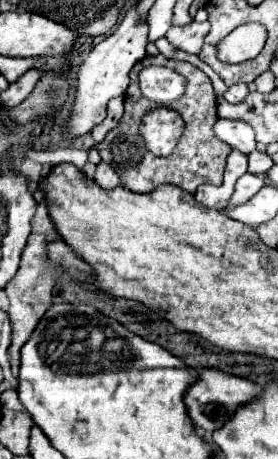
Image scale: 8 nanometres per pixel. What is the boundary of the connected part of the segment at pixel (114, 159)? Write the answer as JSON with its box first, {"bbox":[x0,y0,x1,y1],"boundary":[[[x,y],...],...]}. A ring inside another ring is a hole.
{"bbox":[95,55,231,193],"boundary":[[[157,55],[157,57],[145,57],[143,61],[139,61],[133,67],[133,75],[131,75],[133,79],[131,79],[129,89],[135,89],[135,71],[141,71],[143,65],[165,65],[169,69],[181,73],[187,79],[185,93],[177,101],[171,103],[171,109],[175,109],[185,121],[185,133],[169,157],[151,155],[145,149],[145,143],[139,135],[139,123],[141,123],[141,117],[153,109],[153,101],[149,101],[145,97],[139,97],[135,101],[135,91],[127,91],[129,97],[125,97],[125,115],[121,117],[119,125],[107,133],[105,141],[95,147],[101,155],[101,161],[111,165],[121,177],[121,187],[125,187],[127,191],[133,191],[133,193],[151,193],[155,187],[159,187],[163,183],[177,185],[187,193],[195,193],[195,189],[203,183],[221,185],[225,161],[227,161],[227,155],[231,153],[231,147],[227,143],[219,141],[213,133],[213,125],[217,121],[217,109],[215,109],[217,97],[213,93],[209,77],[185,61],[169,61],[169,59],[163,59],[163,55]]]}

